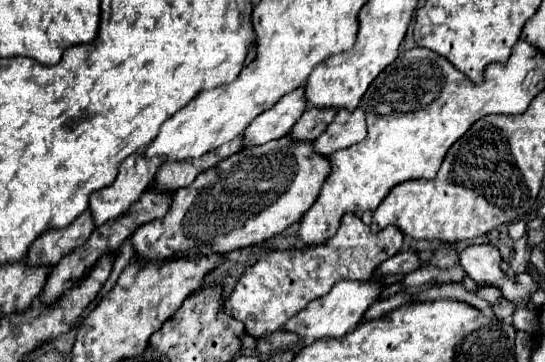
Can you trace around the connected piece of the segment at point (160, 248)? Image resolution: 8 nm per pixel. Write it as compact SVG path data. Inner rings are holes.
M241 136L223 144L217 152L201 156L201 160L161 164L151 188L157 192L177 192L173 194L169 212L161 220L143 224L131 236L137 260L155 262L227 254L245 246L261 244L301 220L317 200L319 188L329 174L329 160L317 156L311 142L293 142L289 136L271 140L265 146L239 150Z

